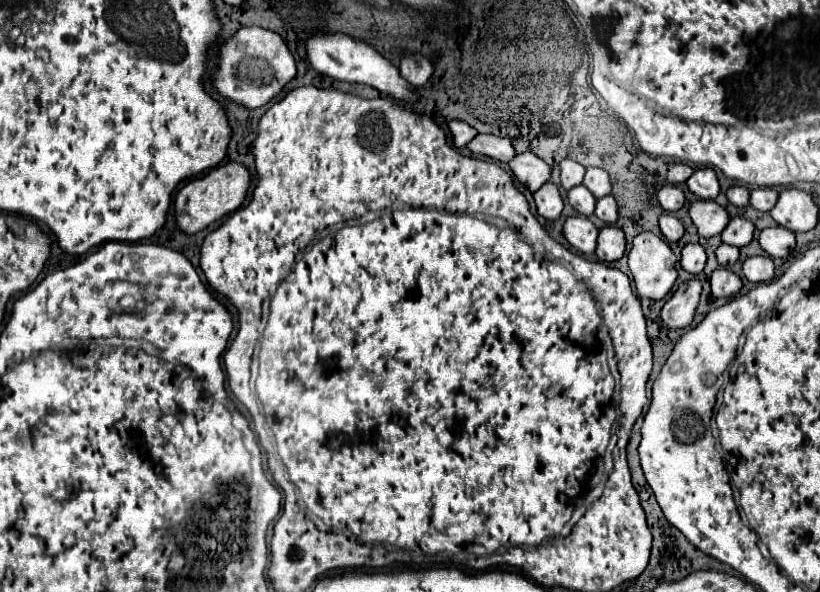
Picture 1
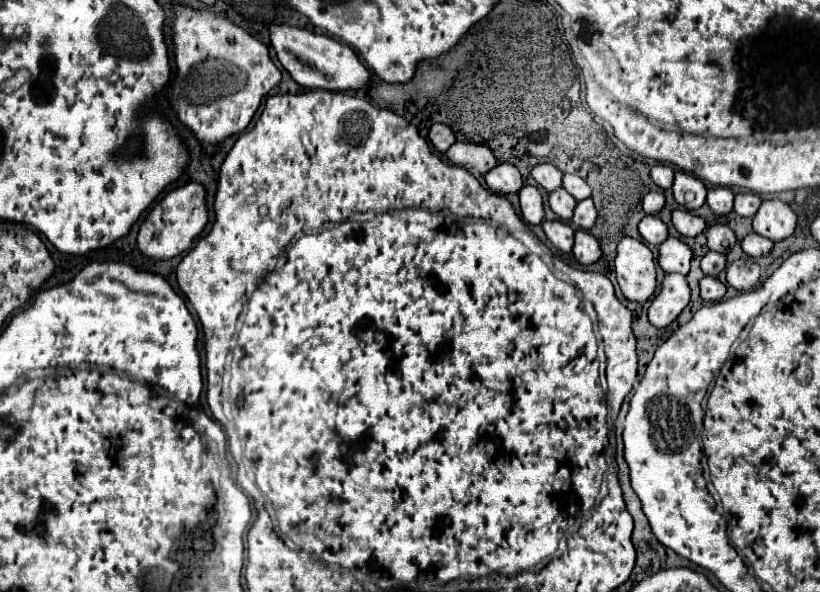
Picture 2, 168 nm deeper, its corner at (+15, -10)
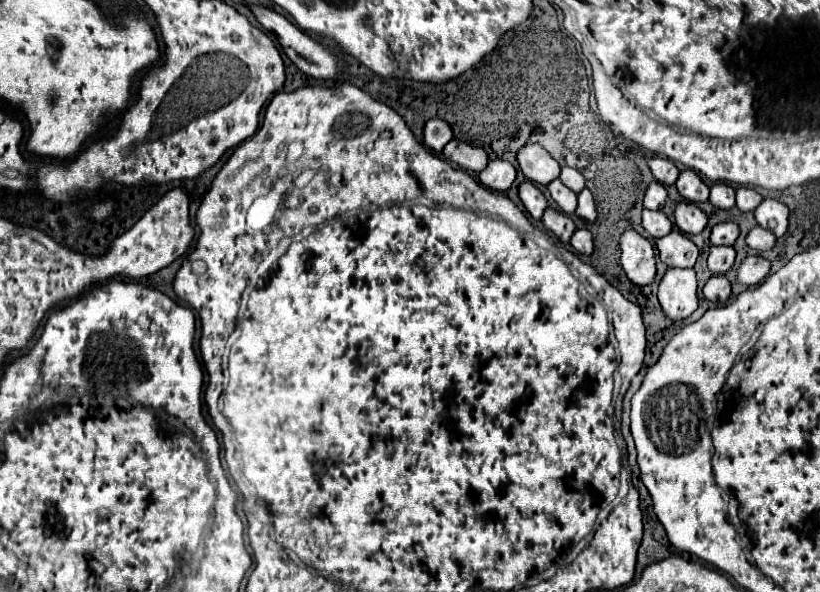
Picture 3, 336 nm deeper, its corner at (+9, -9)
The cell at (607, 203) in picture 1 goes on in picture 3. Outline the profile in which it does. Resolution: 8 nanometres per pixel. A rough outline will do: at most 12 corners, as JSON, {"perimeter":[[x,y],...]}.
{"perimeter":[[589,189],[579,193],[575,215],[593,223],[597,211]]}

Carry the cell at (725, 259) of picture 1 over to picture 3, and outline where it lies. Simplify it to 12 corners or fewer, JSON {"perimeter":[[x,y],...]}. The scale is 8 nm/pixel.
{"perimeter":[[711,247],[707,265],[715,275],[735,263],[733,247]]}

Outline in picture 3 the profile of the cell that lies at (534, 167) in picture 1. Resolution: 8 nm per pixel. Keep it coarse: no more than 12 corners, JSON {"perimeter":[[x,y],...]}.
{"perimeter":[[495,159],[479,173],[479,181],[493,191],[507,191],[517,169]]}

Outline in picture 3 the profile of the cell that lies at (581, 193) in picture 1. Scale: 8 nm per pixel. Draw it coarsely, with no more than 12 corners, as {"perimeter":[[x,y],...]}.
{"perimeter":[[559,179],[547,185],[553,201],[565,213],[577,209],[577,193]]}

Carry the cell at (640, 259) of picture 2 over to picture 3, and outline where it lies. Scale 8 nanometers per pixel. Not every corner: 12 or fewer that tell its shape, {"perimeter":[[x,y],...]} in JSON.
{"perimeter":[[635,229],[621,235],[621,265],[629,281],[655,279],[653,245]]}

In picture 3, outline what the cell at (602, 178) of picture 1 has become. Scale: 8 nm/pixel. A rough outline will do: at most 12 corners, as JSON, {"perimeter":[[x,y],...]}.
{"perimeter":[[561,167],[559,179],[575,193],[585,189],[585,177],[573,167]]}

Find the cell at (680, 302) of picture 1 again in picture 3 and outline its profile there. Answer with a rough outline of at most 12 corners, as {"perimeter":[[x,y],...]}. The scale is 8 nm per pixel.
{"perimeter":[[667,269],[659,283],[663,313],[681,321],[697,305],[693,269]]}

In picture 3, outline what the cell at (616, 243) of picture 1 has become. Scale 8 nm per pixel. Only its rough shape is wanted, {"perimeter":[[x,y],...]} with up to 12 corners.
{"perimeter":[[577,229],[571,247],[577,253],[593,253],[589,229]]}

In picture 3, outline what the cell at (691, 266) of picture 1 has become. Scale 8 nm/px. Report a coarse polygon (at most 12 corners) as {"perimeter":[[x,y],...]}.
{"perimeter":[[679,229],[657,239],[667,267],[693,267],[695,243]]}

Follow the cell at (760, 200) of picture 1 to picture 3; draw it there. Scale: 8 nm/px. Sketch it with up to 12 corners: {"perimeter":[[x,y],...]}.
{"perimeter":[[737,187],[737,207],[753,211],[763,197],[749,187]]}

